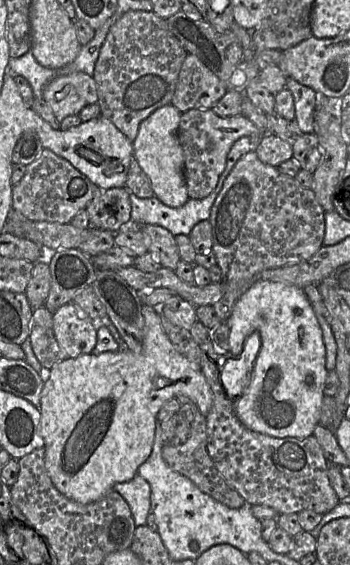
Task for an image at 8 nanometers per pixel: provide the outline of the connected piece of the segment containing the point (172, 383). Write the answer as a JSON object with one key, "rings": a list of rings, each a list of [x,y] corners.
{"rings":[[[143,304],[142,314],[144,316],[145,325],[144,340],[140,352],[132,352],[126,349],[123,351],[106,352],[100,354],[84,354],[76,358],[68,357],[56,363],[52,368],[49,369],[49,377],[44,382],[41,392],[39,411],[41,414],[41,432],[44,440],[45,469],[57,490],[68,499],[77,503],[89,504],[95,502],[112,490],[115,484],[128,482],[137,475],[140,465],[142,465],[152,453],[155,431],[158,423],[157,415],[165,402],[172,398],[177,398],[178,396],[186,396],[197,405],[200,413],[206,416],[206,418],[211,410],[213,394],[200,367],[197,364],[190,362],[174,348],[162,328],[161,318],[158,314],[157,308]]]}

